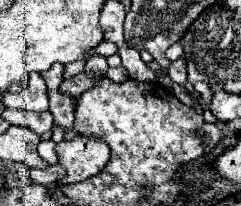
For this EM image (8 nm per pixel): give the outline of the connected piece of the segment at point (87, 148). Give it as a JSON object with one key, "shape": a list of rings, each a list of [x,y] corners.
{"shape":[[[77,135],[71,141],[63,139],[61,143],[57,143],[57,153],[59,163],[67,171],[63,183],[85,181],[87,177],[101,173],[101,169],[109,161],[109,145],[105,145],[105,141],[101,141],[99,137]]]}

